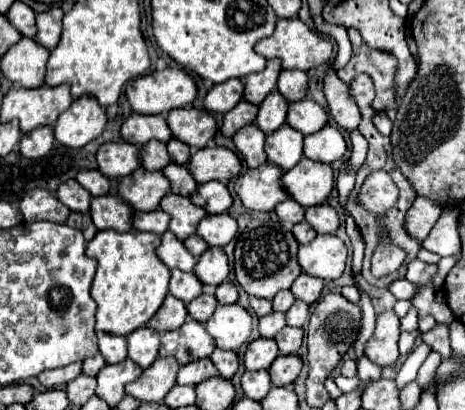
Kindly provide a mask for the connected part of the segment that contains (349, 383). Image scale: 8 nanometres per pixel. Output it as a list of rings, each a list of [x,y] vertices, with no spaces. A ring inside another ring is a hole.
[[[336,375],[336,377],[334,377],[334,383],[340,387],[340,391],[342,391],[342,393],[350,393],[350,391],[358,389],[358,385],[360,385],[360,379],[358,379],[358,377],[346,379],[344,375]]]

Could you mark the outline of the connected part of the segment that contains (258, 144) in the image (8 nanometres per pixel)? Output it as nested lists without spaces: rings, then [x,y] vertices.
[[[252,123],[242,127],[232,137],[238,153],[244,157],[248,167],[260,167],[260,163],[266,163],[266,151],[264,151],[264,133]]]

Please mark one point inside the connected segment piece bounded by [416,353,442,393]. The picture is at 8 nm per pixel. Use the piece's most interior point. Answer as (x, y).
(428, 370)

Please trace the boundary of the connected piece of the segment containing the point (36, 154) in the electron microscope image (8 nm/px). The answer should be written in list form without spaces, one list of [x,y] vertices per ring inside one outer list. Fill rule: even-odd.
[[[38,127],[32,133],[22,135],[20,153],[28,159],[40,159],[52,149],[52,145],[54,145],[52,127]]]

